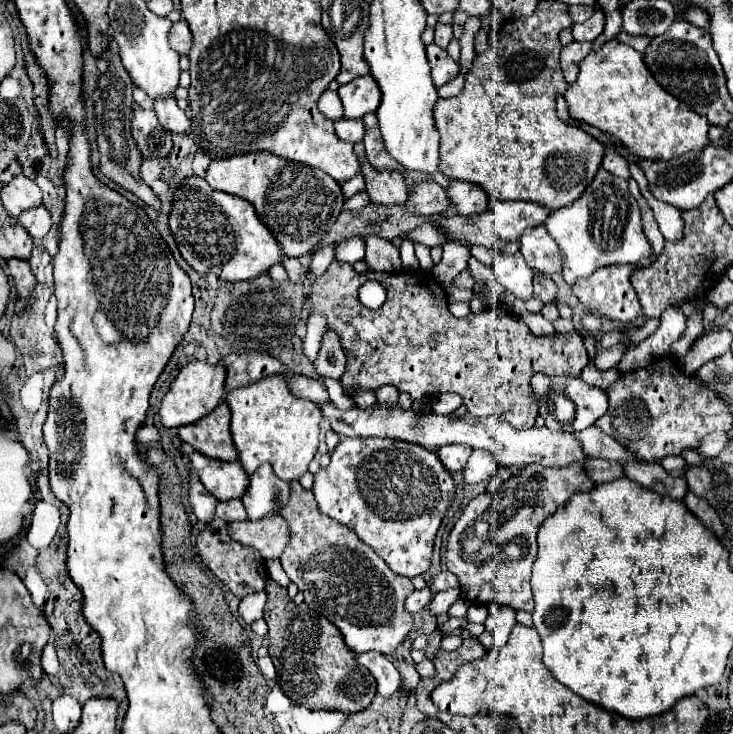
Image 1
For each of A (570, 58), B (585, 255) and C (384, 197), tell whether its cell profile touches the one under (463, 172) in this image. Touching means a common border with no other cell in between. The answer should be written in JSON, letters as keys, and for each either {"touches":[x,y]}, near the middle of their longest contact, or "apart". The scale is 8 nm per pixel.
{"A":{"touches":[560,66]},"B":{"touches":[581,193]},"C":"apart"}

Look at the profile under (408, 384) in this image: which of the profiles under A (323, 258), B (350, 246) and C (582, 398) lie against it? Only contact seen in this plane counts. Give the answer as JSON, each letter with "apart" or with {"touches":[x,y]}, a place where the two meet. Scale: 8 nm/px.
{"A":{"touches":[325,270]},"B":{"touches":[343,262]},"C":{"touches":[548,375]}}

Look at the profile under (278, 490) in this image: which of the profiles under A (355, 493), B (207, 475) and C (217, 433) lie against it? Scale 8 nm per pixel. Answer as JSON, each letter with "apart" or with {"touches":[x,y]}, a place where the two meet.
{"A":"apart","B":{"touches":[246,487]},"C":"apart"}

